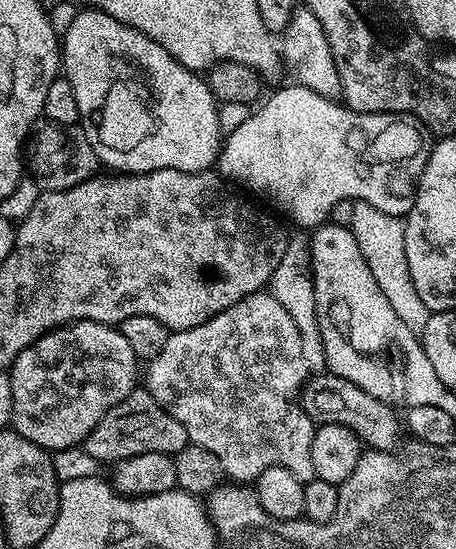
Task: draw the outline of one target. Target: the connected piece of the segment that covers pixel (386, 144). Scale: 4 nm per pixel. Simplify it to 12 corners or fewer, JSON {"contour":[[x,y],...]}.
{"contour":[[296,83],[228,130],[220,176],[312,231],[335,203],[400,218],[419,118]]}

